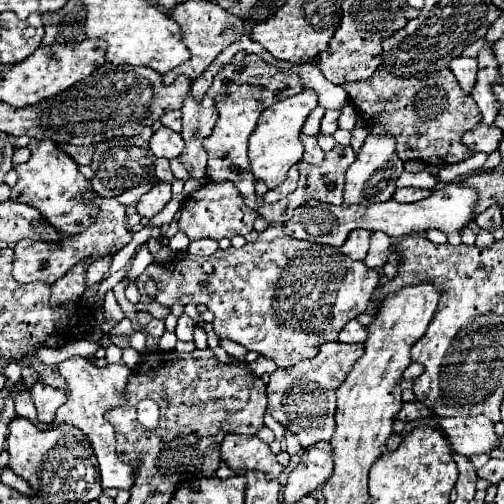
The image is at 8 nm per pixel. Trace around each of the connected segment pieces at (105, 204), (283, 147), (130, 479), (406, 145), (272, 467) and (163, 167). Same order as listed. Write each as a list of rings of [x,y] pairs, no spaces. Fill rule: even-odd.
[[[86,190],[86,192],[82,192],[82,200],[98,206],[98,212],[92,218],[92,224],[74,236],[60,234],[58,242],[38,240],[38,242],[28,244],[28,242],[20,240],[14,248],[14,264],[12,264],[14,280],[18,280],[20,284],[28,284],[28,282],[54,284],[56,280],[66,276],[66,272],[72,270],[76,264],[86,262],[90,258],[98,260],[102,256],[114,254],[116,250],[124,248],[132,240],[132,232],[126,228],[126,206],[120,204],[118,198],[104,198],[104,196],[96,194],[94,190]]]
[[[304,88],[300,94],[290,96],[282,102],[276,102],[274,106],[266,108],[260,114],[258,126],[250,136],[248,142],[248,156],[250,156],[250,164],[252,164],[252,172],[256,180],[264,180],[268,188],[276,188],[278,184],[284,182],[286,172],[290,170],[290,166],[294,166],[296,162],[302,160],[302,142],[300,142],[300,132],[302,126],[308,118],[308,114],[318,106],[318,96],[314,90]]]
[[[74,356],[68,358],[66,362],[62,362],[62,366],[58,366],[60,376],[66,380],[68,386],[68,402],[64,406],[58,408],[52,424],[72,424],[76,428],[80,428],[90,444],[94,446],[98,464],[100,464],[100,476],[102,476],[102,486],[104,488],[122,488],[122,490],[130,490],[130,486],[134,484],[134,472],[132,466],[120,462],[120,458],[116,458],[116,434],[114,434],[114,426],[110,426],[110,422],[104,418],[104,414],[108,410],[114,410],[118,406],[126,404],[126,382],[130,378],[130,368],[122,362],[118,364],[108,364],[104,368],[98,368],[94,364],[90,364],[86,358]]]
[[[379,68],[368,80],[346,82],[342,88],[348,92],[348,98],[354,102],[356,110],[360,110],[368,126],[378,126],[382,122],[398,138],[396,152],[402,160],[424,160],[432,166],[444,166],[472,154],[460,138],[478,124],[478,106],[468,94],[462,94],[450,68],[422,80],[398,78]]]
[[[226,434],[220,446],[222,460],[238,474],[248,470],[260,470],[268,478],[278,478],[284,466],[276,460],[276,454],[270,452],[270,446],[254,436],[244,434]]]
[[[158,158],[156,160],[156,178],[158,180],[164,180],[164,182],[170,182],[174,178],[174,174],[170,172],[168,160],[164,160],[164,158]]]

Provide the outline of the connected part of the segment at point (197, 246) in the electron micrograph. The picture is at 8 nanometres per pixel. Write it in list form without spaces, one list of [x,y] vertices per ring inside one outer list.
[[[202,238],[202,240],[192,240],[188,246],[188,252],[194,256],[208,256],[218,250],[218,242],[212,238]]]

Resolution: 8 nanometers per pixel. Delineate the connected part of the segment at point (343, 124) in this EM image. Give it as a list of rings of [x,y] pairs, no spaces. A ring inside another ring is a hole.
[[[345,105],[338,119],[338,127],[344,130],[352,131],[356,126],[356,111],[353,107]]]

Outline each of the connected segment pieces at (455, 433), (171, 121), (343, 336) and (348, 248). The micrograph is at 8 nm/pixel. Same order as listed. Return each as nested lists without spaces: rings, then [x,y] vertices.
[[[486,416],[474,418],[436,418],[436,426],[452,438],[452,448],[456,454],[490,454],[498,436],[494,432],[494,422]]]
[[[170,110],[170,112],[166,112],[166,114],[160,118],[160,122],[162,122],[164,126],[176,130],[176,132],[182,130],[182,114],[180,114],[180,110]]]
[[[354,318],[354,320],[350,320],[350,322],[342,328],[342,332],[340,332],[340,342],[356,344],[356,342],[364,342],[366,336],[368,336],[366,328]]]
[[[354,230],[348,234],[346,242],[340,246],[342,254],[354,258],[354,260],[364,260],[368,254],[368,240],[370,240],[372,232],[368,230]]]

